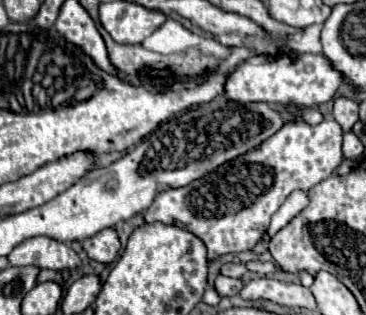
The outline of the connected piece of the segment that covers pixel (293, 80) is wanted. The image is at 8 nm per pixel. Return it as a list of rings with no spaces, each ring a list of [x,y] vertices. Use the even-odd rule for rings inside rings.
[[[300,53],[296,63],[286,55],[252,55],[240,67],[234,67],[224,85],[226,95],[238,103],[265,102],[282,103],[282,105],[302,105],[312,107],[326,103],[334,97],[342,75],[326,61],[324,55]]]

